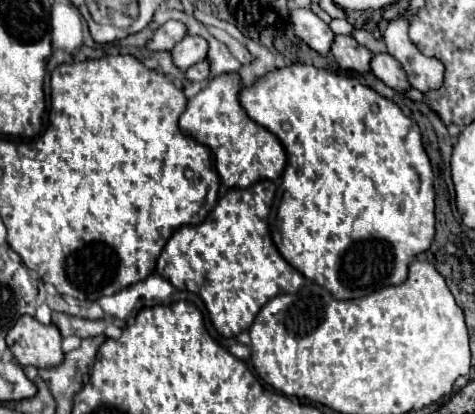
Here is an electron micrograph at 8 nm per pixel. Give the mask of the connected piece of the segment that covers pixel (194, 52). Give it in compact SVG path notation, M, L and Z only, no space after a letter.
M186 35L174 49L172 49L172 57L174 63L186 71L188 67L196 65L198 61L204 61L208 55L208 41L204 41L202 37L194 37L194 35Z

